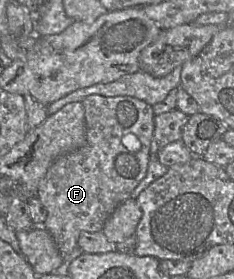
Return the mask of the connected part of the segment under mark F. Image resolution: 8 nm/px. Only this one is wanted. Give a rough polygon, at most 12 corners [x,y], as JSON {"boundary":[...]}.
{"boundary":[[83,99],[86,144],[38,184],[63,258],[145,177],[153,108]]}

